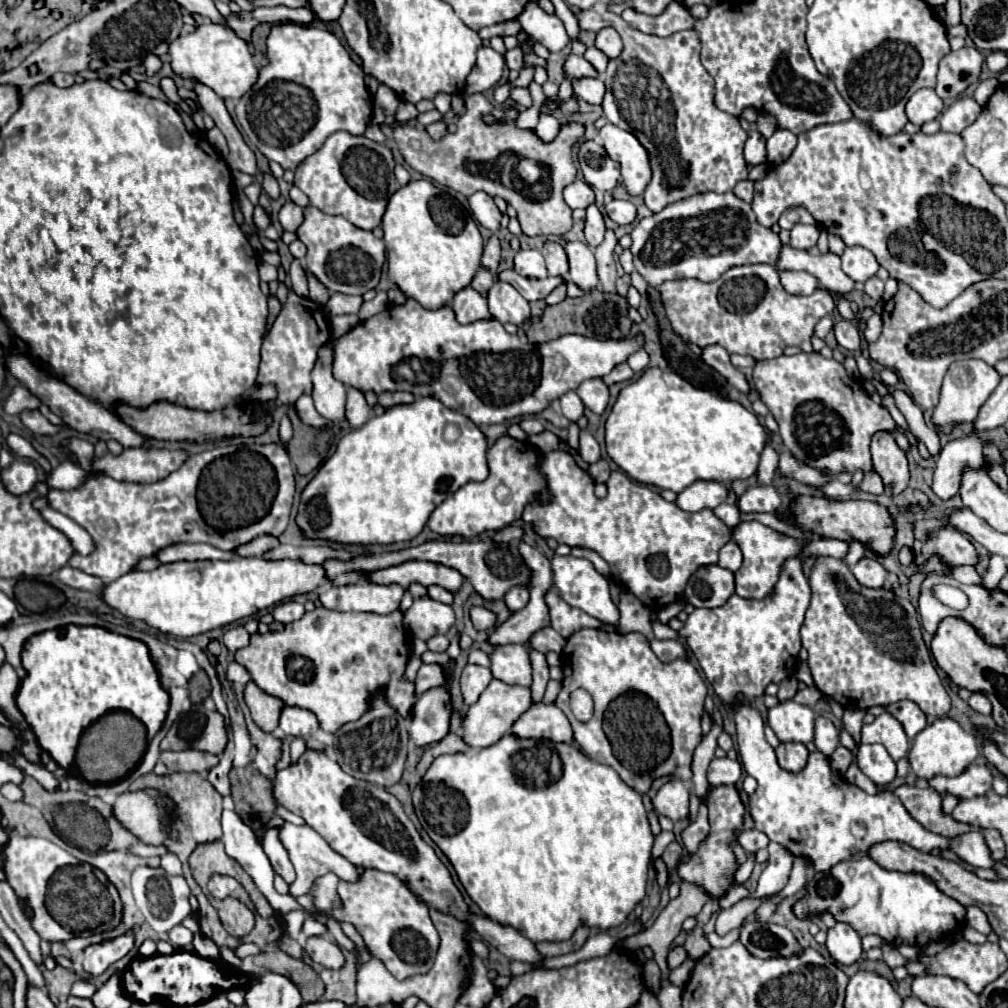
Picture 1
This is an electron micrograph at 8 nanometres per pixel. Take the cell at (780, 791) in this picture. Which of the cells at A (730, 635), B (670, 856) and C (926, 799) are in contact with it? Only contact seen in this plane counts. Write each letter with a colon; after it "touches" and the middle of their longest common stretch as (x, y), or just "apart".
A: touches (744, 696)
B: apart
C: touches (922, 824)

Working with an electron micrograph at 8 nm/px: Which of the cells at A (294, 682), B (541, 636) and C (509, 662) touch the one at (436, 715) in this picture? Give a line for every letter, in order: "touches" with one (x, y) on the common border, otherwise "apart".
A: touches (412, 707)
B: apart
C: apart

